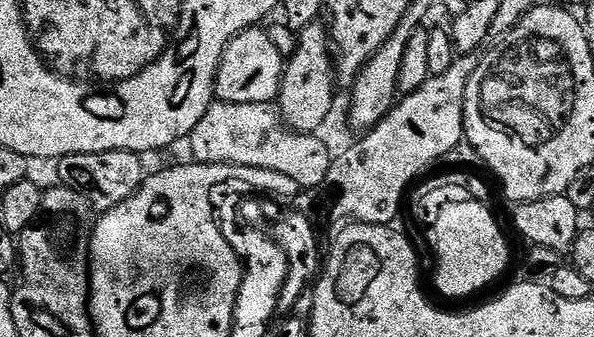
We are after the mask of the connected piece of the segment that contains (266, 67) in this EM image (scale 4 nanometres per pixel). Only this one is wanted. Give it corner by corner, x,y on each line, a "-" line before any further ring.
258,26
248,27
223,48
215,73
215,99
218,102
249,105
250,103
274,104
278,100
285,55
266,30
259,30
263,29

